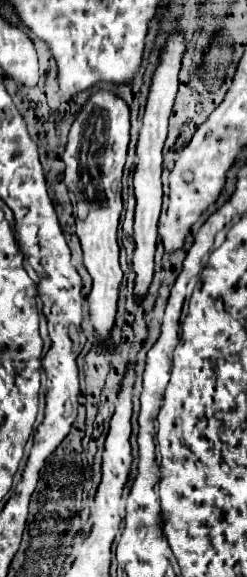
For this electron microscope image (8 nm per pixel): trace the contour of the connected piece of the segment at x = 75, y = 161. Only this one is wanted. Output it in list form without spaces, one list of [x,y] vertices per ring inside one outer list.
[[[96,92],[80,108],[70,134],[68,146],[64,152],[66,176],[64,184],[68,186],[70,198],[76,208],[76,234],[84,250],[84,266],[92,276],[90,292],[90,322],[98,340],[106,340],[116,316],[118,288],[122,282],[122,268],[118,262],[120,250],[116,240],[118,218],[122,212],[122,168],[126,162],[130,138],[130,110],[128,104],[112,92]]]

